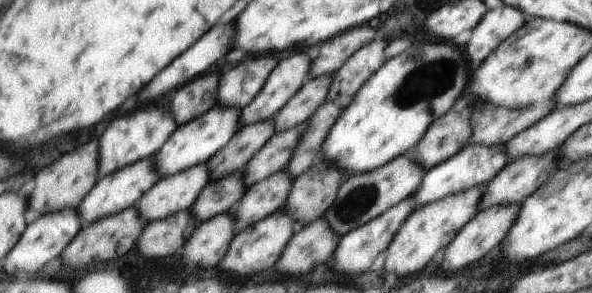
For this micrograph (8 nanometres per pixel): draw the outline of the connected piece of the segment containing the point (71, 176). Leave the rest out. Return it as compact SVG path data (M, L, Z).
M97 139L89 141L87 145L79 147L75 153L63 155L59 161L47 165L37 177L35 177L35 188L27 197L27 209L33 209L41 215L57 213L61 209L77 209L85 200L87 193L95 188L100 177L99 172L100 143Z

